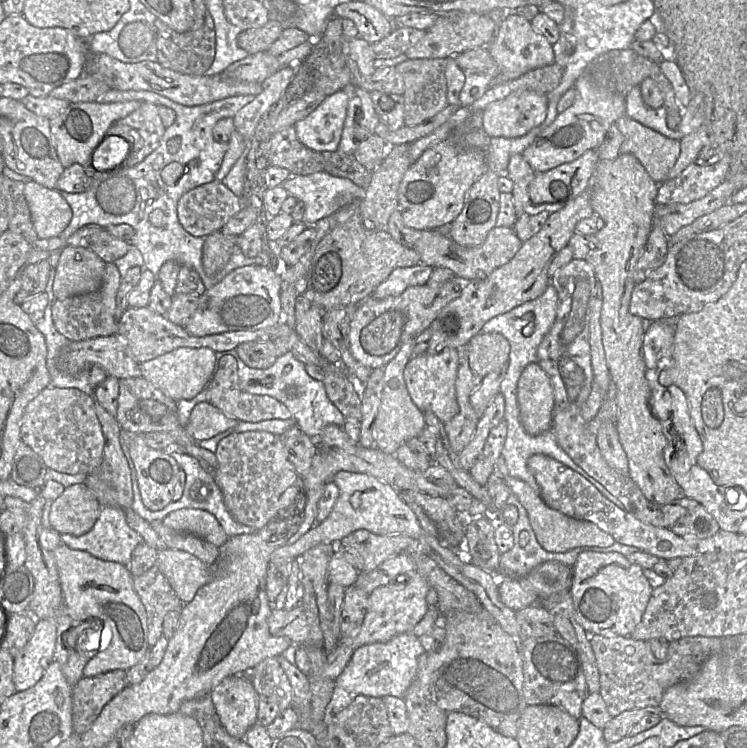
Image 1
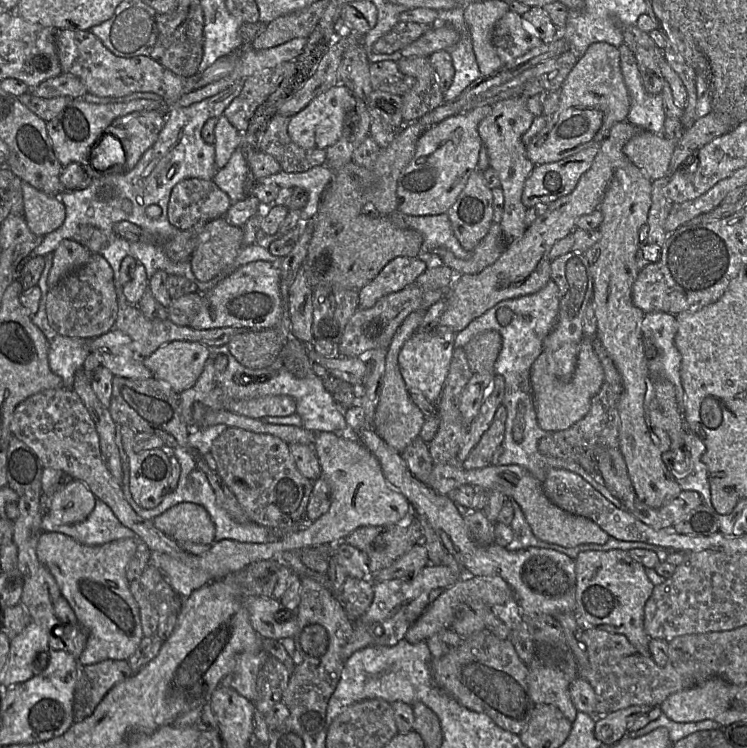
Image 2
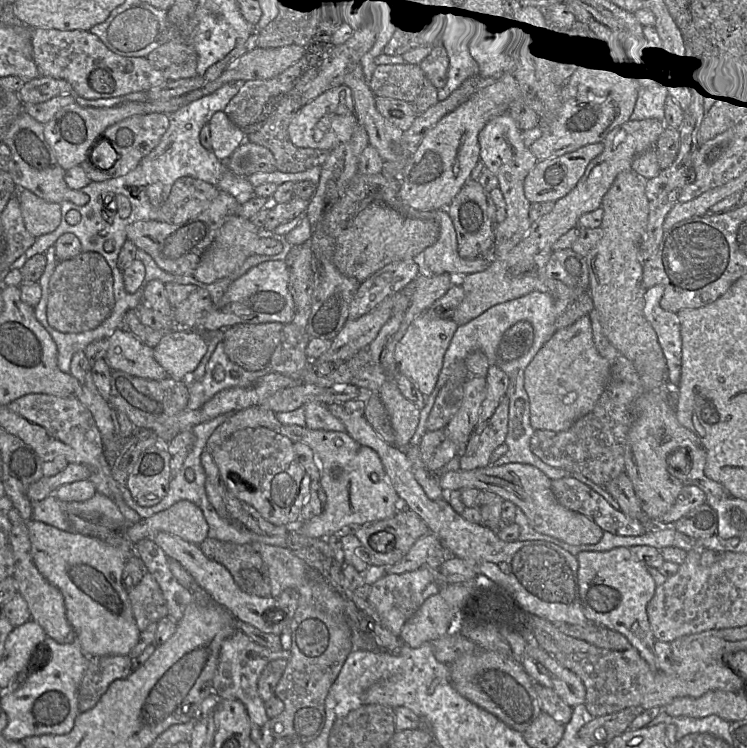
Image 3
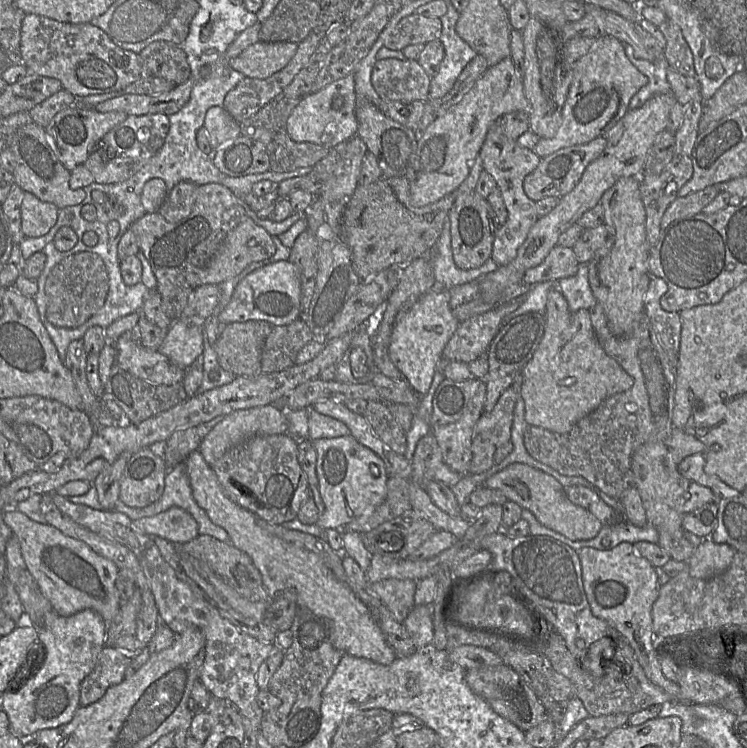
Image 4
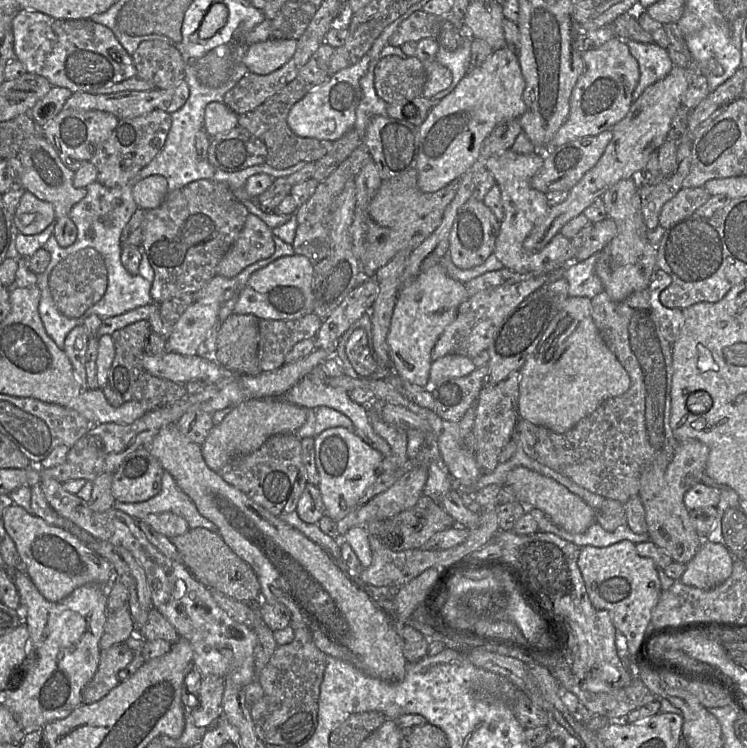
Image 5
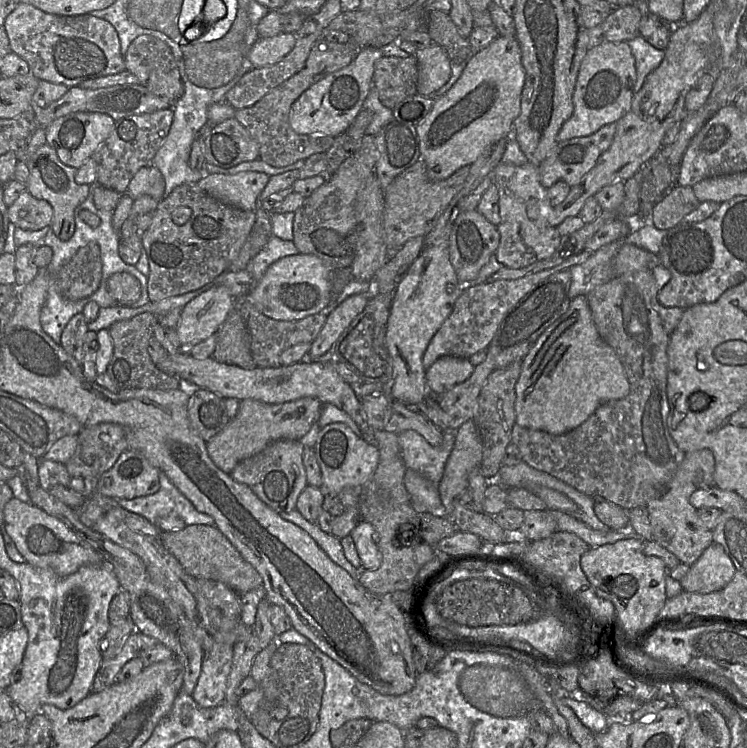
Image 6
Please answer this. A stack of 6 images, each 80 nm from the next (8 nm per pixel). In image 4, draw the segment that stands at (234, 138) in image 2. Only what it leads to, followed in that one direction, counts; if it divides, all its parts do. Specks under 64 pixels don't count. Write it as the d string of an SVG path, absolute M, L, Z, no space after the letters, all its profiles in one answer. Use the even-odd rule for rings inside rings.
M223 106L210 107L205 115L204 127L207 130L212 149L221 143L242 135L239 123Z

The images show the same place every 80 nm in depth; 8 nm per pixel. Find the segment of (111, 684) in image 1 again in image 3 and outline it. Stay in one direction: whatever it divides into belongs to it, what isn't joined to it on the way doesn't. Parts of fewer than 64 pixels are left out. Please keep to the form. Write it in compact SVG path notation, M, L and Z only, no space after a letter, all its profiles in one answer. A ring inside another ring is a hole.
M105 655L90 658L78 689L78 711L92 709L109 685L132 672L129 655Z

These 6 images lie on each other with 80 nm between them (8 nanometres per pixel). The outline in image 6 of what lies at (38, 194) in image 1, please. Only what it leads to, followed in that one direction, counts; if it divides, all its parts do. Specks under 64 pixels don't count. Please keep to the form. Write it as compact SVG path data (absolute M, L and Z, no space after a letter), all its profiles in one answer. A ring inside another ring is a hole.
M24 191L7 210L9 221L15 227L37 231L50 226L53 208L45 200L37 199Z

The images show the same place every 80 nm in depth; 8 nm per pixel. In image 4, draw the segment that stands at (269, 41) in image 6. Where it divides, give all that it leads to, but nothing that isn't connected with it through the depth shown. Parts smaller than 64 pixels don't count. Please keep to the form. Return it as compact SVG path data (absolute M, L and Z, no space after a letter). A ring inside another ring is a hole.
M257 41L230 60L230 66L246 77L264 79L284 68L294 57L298 43Z

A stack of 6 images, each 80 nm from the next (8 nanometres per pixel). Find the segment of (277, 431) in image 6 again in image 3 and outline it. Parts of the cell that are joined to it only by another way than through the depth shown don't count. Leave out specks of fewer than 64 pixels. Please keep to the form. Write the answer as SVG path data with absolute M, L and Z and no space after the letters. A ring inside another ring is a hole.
M250 407L239 410L228 415L226 421L212 433L207 441L205 451L211 454L216 447L239 430L267 428L277 432L281 426L276 414L265 408Z

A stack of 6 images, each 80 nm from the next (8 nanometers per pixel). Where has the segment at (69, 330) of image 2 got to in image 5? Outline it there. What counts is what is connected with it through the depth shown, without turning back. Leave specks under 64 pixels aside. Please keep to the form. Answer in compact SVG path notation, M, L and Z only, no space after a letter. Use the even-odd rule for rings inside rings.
M88 247L77 251L58 263L52 270L48 287L58 311L69 318L80 318L105 294L108 284L107 269L101 254Z

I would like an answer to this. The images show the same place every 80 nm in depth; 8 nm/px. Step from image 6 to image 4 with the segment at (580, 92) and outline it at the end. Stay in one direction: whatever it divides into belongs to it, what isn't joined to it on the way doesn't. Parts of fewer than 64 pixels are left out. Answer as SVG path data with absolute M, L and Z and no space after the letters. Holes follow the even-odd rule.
M600 35L591 49L573 64L573 80L562 109L562 123L551 138L540 138L533 151L544 158L562 148L584 144L613 127L628 111L632 97L648 78L629 60L624 44L613 36Z

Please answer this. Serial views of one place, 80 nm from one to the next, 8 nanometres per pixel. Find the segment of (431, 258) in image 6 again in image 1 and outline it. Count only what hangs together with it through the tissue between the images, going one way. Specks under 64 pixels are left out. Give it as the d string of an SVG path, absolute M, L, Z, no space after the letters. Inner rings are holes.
M445 348L435 355L425 353L411 357L404 369L403 377L414 404L422 412L434 413L442 423L450 421L459 412L455 389L457 369L458 350L456 348Z

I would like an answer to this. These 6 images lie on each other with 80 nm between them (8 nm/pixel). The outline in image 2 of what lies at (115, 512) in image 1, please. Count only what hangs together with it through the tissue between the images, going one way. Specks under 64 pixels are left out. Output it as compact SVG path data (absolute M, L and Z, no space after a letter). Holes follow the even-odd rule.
M96 499L93 511L80 523L56 525L50 520L48 512L43 513L41 523L44 531L60 532L81 544L90 546L137 537L131 529L118 520L112 509L100 499Z

